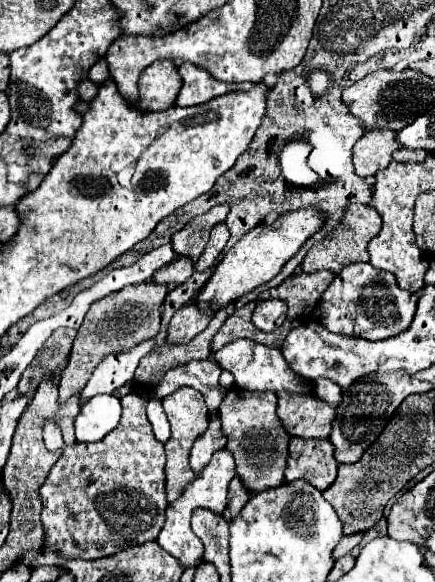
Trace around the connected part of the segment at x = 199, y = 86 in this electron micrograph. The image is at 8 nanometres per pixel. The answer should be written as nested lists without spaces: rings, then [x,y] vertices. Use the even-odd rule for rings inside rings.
[[[182,63],[180,65],[182,75],[182,89],[176,99],[178,107],[190,107],[200,105],[204,101],[210,101],[218,95],[230,93],[230,91],[248,91],[252,89],[252,83],[224,83],[214,79],[206,69],[194,65],[194,63]]]

